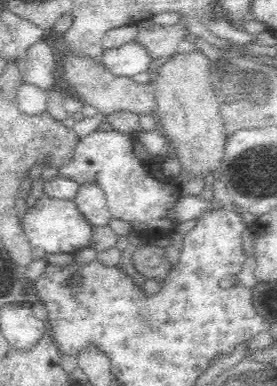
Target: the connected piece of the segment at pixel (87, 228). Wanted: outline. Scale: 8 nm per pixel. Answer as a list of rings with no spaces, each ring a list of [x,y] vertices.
[[[42,195],[40,199],[34,199],[34,207],[30,207],[18,223],[22,223],[22,233],[28,237],[32,247],[40,247],[46,253],[76,253],[84,247],[90,247],[92,243],[92,231],[94,225],[88,223],[88,219],[80,213],[76,201],[72,199],[54,199]]]

